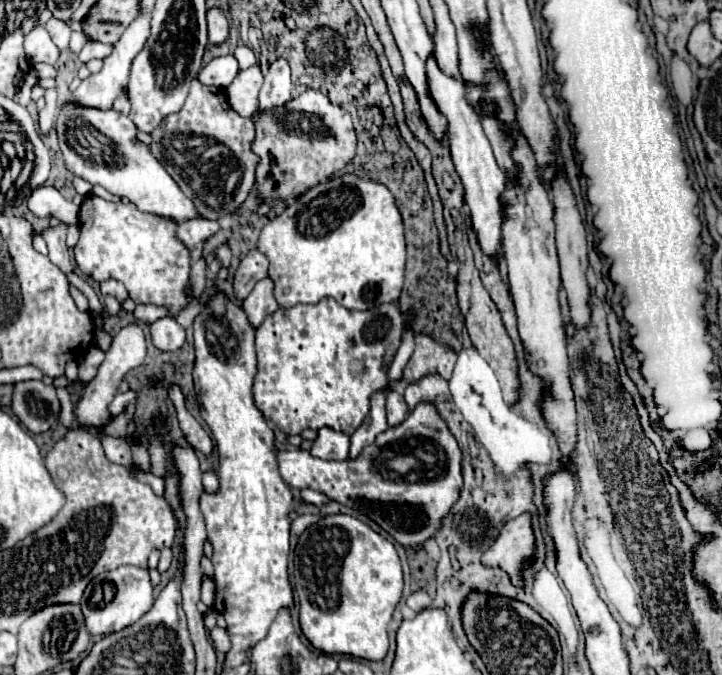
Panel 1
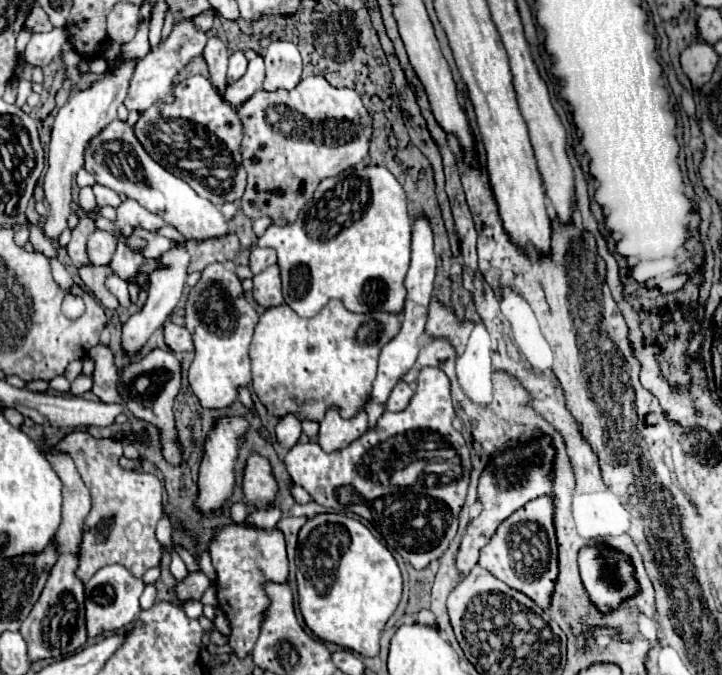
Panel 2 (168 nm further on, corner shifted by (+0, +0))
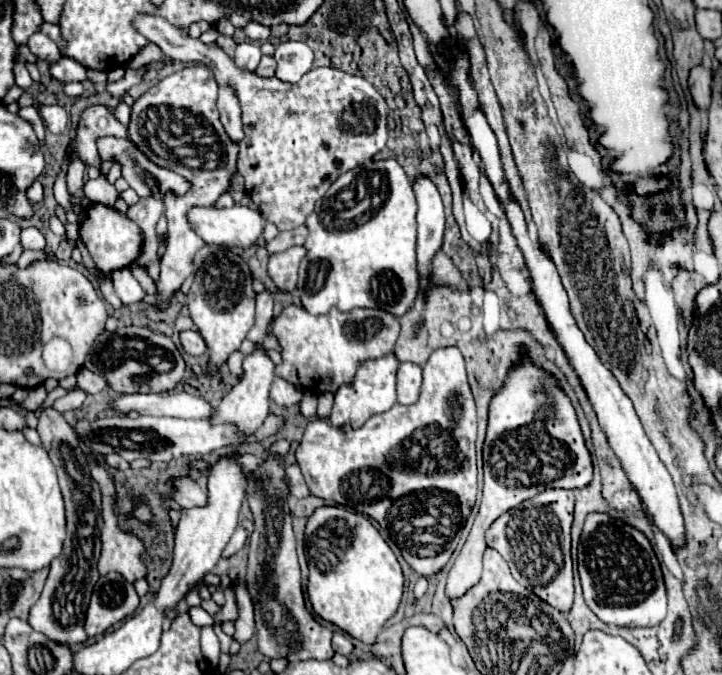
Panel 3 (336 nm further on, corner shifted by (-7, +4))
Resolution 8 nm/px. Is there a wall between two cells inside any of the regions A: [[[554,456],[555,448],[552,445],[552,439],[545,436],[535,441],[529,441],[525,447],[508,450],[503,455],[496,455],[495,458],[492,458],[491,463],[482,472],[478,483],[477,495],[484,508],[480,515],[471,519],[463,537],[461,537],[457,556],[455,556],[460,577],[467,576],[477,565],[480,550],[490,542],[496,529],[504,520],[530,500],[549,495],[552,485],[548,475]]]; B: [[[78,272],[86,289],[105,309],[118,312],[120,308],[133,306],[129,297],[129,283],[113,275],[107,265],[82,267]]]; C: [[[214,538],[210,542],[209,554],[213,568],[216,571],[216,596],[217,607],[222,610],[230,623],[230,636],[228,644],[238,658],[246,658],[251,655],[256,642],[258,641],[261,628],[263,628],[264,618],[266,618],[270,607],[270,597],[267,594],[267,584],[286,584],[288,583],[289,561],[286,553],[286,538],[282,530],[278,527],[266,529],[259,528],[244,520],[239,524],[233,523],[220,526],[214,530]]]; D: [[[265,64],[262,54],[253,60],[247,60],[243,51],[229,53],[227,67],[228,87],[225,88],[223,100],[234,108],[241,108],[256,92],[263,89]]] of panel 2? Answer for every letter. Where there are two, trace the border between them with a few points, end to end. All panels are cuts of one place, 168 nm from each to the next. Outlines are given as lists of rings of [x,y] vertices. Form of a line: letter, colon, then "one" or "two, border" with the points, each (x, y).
A: one
B: two, border (112, 275), (109, 274), (105, 278), (104, 285), (116, 298), (121, 307)
C: one
D: two, border (248, 60), (244, 73), (238, 79), (229, 83)

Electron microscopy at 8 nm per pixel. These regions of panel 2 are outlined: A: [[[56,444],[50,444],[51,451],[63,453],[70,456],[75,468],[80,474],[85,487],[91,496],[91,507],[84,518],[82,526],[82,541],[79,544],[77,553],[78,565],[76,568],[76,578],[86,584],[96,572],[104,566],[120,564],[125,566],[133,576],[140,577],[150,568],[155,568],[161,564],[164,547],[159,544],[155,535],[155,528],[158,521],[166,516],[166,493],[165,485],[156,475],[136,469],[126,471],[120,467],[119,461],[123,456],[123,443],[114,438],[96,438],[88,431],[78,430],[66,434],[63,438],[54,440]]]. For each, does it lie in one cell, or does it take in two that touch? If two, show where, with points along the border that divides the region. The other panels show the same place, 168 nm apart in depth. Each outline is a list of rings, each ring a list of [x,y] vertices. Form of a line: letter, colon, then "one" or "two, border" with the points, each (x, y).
A: one

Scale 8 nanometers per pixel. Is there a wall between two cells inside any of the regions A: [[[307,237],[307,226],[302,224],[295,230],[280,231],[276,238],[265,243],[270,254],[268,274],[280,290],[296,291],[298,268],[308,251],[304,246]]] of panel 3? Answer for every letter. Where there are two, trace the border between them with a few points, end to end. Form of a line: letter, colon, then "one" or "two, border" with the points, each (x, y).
A: two, border (303, 245), (291, 245), (281, 251), (270, 254)

